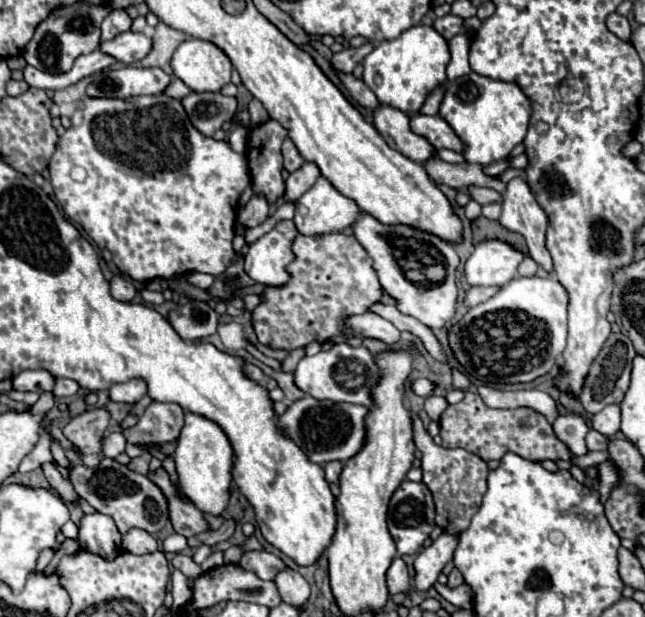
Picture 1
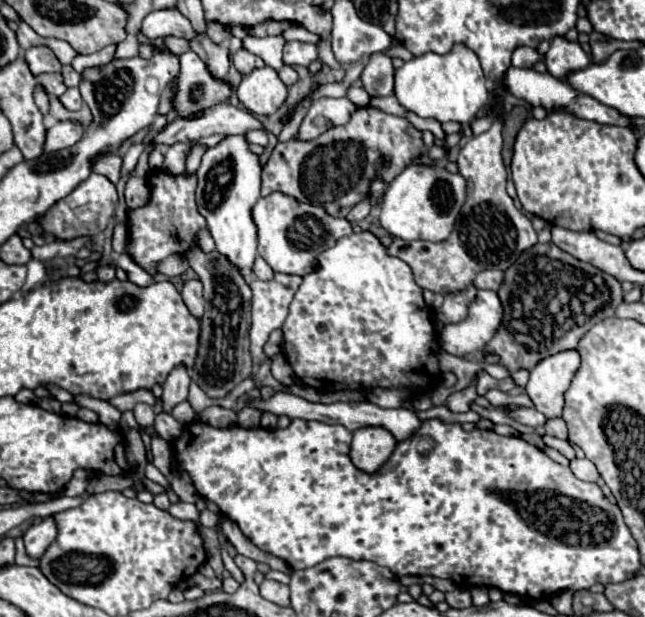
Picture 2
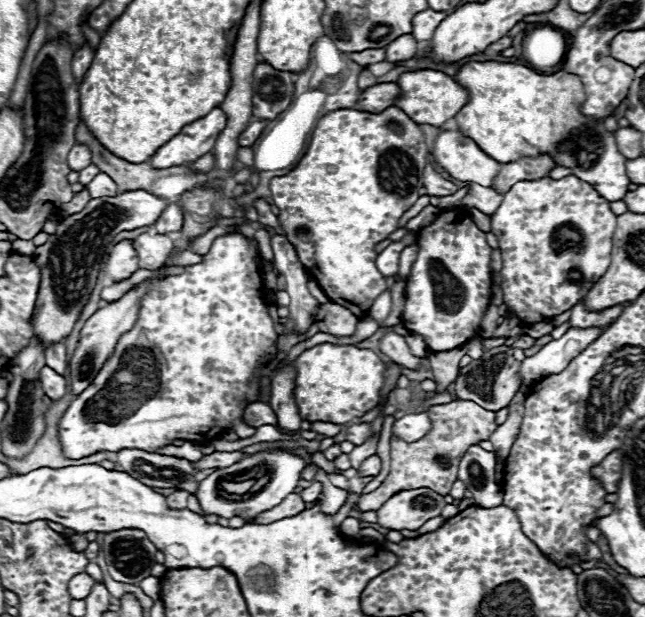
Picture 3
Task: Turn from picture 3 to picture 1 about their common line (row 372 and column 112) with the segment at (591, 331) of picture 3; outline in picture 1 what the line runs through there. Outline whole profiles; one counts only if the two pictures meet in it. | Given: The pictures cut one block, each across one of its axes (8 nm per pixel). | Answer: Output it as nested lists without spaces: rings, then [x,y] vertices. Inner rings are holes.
[[[92,512],[84,514],[80,520],[80,546],[106,556],[114,558],[120,550],[122,544],[122,534],[118,532],[114,520],[102,512]]]

